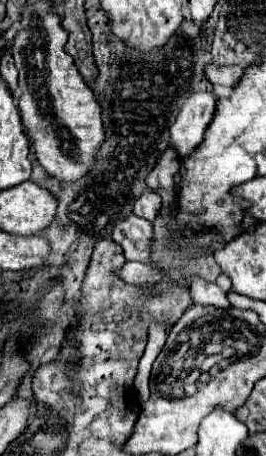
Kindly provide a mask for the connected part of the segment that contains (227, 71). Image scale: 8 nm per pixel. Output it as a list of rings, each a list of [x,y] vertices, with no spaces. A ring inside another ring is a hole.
[[[208,64],[206,66],[206,78],[214,84],[214,86],[234,86],[238,84],[238,80],[244,76],[246,68],[242,66],[216,66],[216,64]]]

